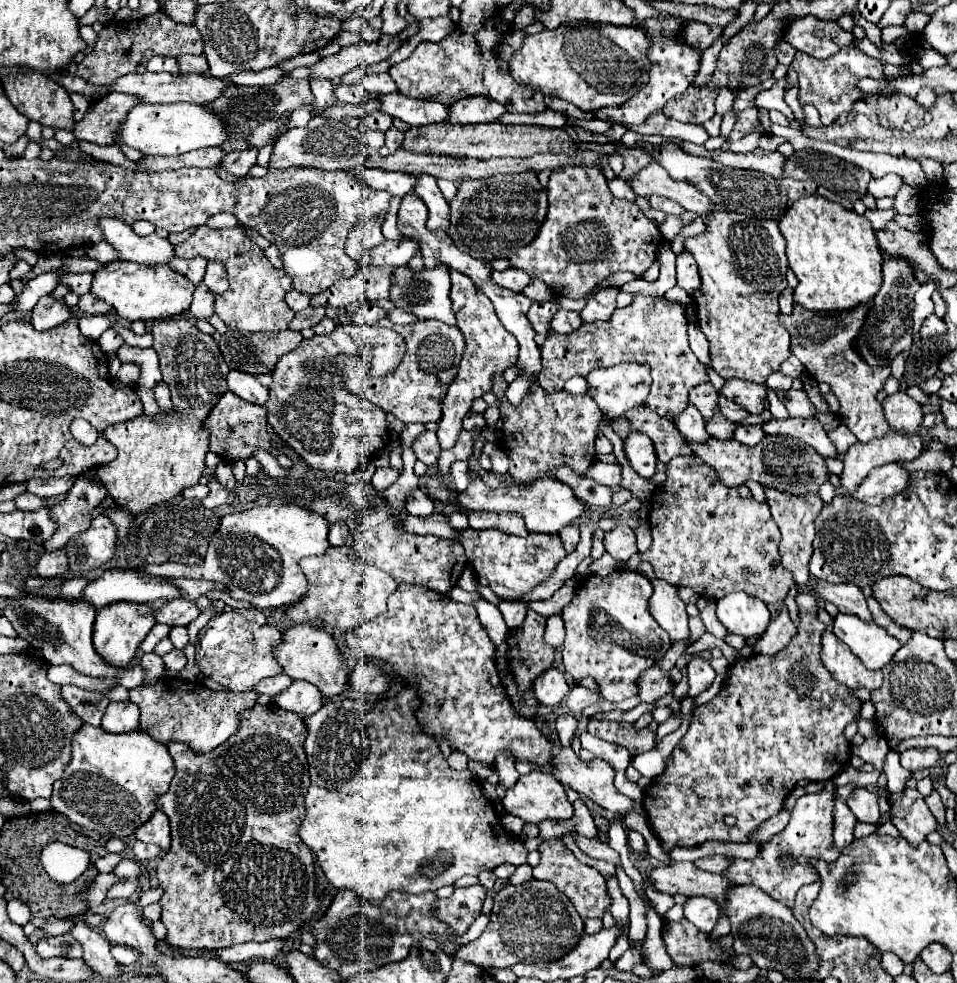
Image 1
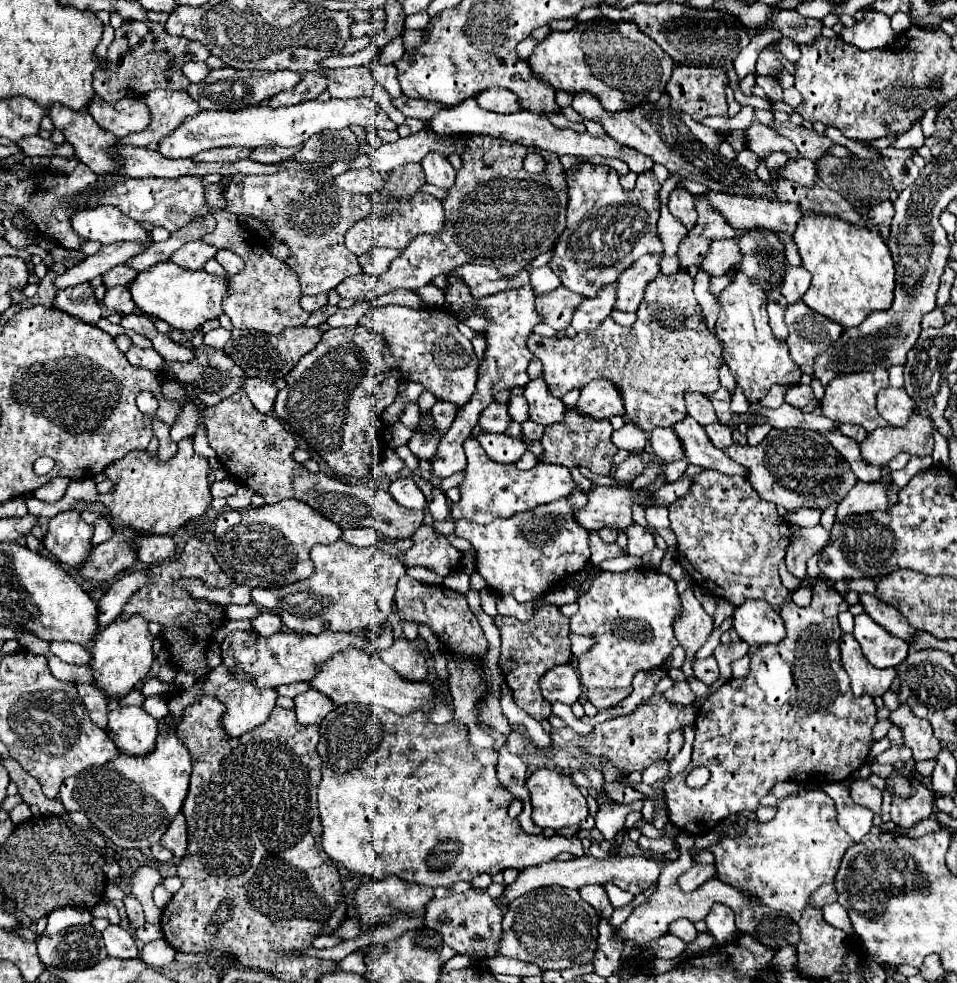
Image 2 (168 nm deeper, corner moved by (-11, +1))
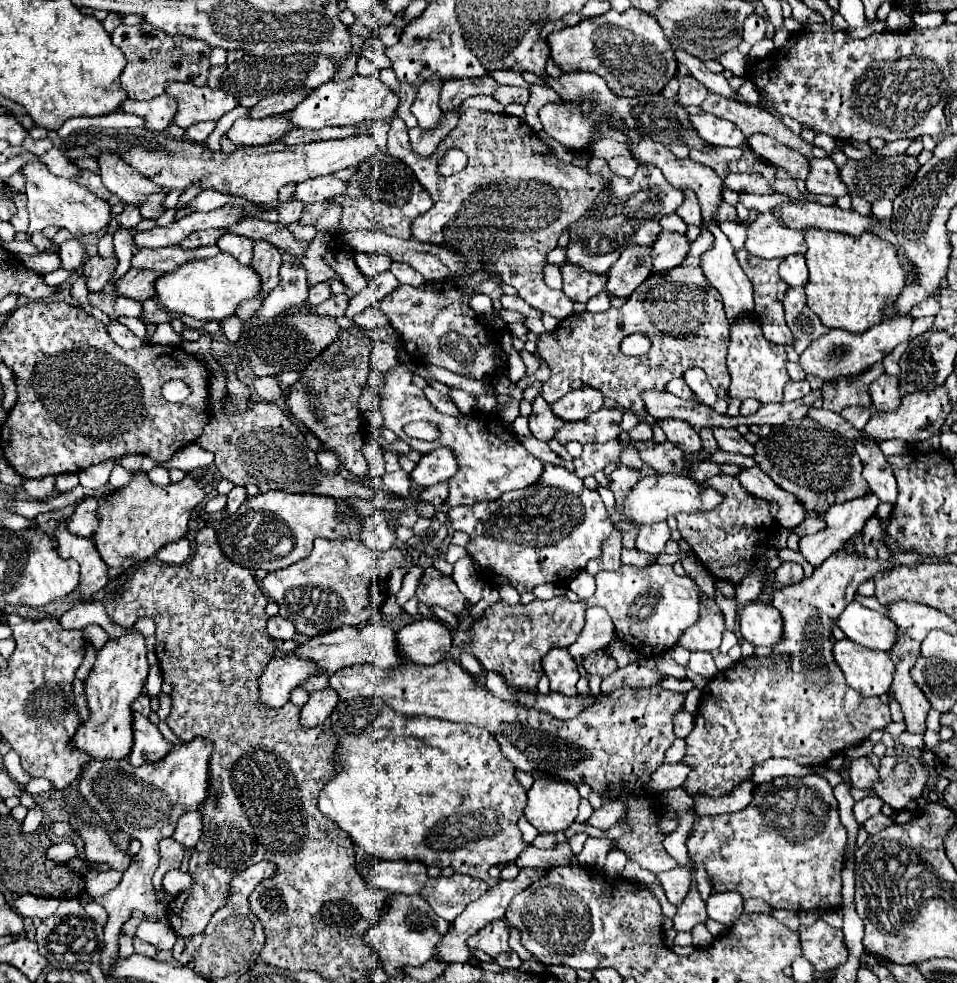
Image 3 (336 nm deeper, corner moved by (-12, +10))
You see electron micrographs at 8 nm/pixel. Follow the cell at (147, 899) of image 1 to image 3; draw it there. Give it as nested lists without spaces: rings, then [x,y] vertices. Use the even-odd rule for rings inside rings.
[[[170,870],[170,872],[164,876],[164,880],[162,880],[162,886],[164,886],[172,896],[176,896],[176,894],[182,892],[182,890],[186,890],[190,884],[192,884],[190,876],[188,876],[186,872],[180,872],[180,870]]]

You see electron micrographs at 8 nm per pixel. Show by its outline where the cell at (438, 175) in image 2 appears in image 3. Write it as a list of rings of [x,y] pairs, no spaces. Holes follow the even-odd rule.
[[[426,84],[426,88],[420,88],[416,94],[416,100],[410,110],[418,118],[418,126],[422,130],[438,128],[438,122],[444,116],[444,112],[438,106],[440,88],[442,88],[442,84]]]

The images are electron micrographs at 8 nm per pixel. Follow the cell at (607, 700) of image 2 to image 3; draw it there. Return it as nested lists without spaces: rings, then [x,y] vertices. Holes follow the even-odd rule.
[[[628,664],[624,668],[618,668],[618,672],[606,676],[602,680],[602,692],[612,692],[618,688],[648,688],[654,686],[660,678],[660,670],[650,670],[640,664]]]

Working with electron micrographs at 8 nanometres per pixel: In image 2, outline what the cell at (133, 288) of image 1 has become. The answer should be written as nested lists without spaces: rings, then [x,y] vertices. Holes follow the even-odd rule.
[[[165,261],[147,271],[141,271],[137,279],[129,285],[129,289],[135,305],[143,313],[157,317],[161,321],[167,321],[175,329],[195,331],[205,321],[219,319],[219,315],[223,313],[221,301],[227,297],[227,279],[213,277],[205,269],[199,269],[199,271],[181,269],[173,261]]]

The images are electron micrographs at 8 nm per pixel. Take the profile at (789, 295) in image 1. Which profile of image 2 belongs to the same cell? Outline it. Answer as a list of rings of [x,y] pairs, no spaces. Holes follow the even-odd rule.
[[[785,263],[785,277],[781,277],[781,279],[783,279],[781,281],[781,293],[789,303],[799,301],[811,285],[811,275],[801,265],[793,267],[793,265]]]

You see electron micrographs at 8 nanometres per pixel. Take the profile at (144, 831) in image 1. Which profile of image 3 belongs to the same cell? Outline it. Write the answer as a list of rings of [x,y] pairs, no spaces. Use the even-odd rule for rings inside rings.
[[[184,812],[176,824],[172,838],[184,848],[194,848],[202,836],[202,816],[200,812]]]

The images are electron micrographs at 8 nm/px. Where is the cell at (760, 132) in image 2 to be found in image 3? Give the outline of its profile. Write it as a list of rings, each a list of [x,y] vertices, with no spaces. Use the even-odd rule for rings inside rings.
[[[754,134],[748,138],[748,146],[762,156],[764,160],[772,162],[774,166],[784,168],[792,178],[804,180],[808,174],[808,158],[802,156],[798,150],[792,150],[766,134]]]

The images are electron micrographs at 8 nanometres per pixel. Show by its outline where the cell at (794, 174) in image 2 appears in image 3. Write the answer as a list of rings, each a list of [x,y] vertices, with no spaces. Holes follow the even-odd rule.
[[[810,158],[810,172],[806,182],[806,190],[812,194],[830,194],[844,196],[846,186],[838,176],[838,166],[830,158]]]

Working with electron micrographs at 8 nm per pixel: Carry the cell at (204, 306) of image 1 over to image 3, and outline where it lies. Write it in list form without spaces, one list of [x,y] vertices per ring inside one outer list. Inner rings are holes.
[[[168,246],[168,248],[142,248],[136,250],[130,264],[132,268],[146,268],[146,270],[154,270],[154,272],[170,272],[174,268],[178,268],[180,264],[184,264],[186,260],[194,260],[194,258],[212,258],[216,256],[220,250],[218,246],[206,246],[206,248],[198,248],[198,250],[182,250],[180,246]]]

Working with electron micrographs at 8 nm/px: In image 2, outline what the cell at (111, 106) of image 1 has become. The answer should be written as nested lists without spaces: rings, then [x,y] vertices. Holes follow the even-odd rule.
[[[151,91],[143,97],[143,101],[149,105],[151,113],[153,113],[153,121],[149,125],[147,131],[143,133],[133,133],[125,139],[119,139],[121,145],[157,145],[161,139],[165,139],[169,133],[173,133],[173,129],[177,129],[177,125],[181,125],[181,121],[185,121],[185,117],[197,115],[201,111],[201,107],[197,105],[197,101],[193,101],[193,97],[189,97],[185,91]]]

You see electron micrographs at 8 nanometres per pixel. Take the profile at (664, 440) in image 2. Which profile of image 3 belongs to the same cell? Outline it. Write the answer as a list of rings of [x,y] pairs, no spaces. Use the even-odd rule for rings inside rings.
[[[658,420],[658,426],[664,430],[664,434],[668,436],[668,440],[672,444],[682,448],[682,452],[686,452],[686,454],[700,452],[702,440],[694,432],[694,428],[690,428],[690,424],[682,422],[682,420]]]

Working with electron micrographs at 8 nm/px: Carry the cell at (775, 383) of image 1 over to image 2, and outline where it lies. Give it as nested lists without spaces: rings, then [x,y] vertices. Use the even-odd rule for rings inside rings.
[[[771,387],[771,391],[769,391],[769,395],[763,399],[763,401],[759,401],[759,403],[753,403],[753,405],[749,405],[749,413],[755,413],[755,411],[759,411],[759,409],[777,409],[777,407],[781,407],[783,405],[783,393],[785,393],[785,389],[787,387]]]

